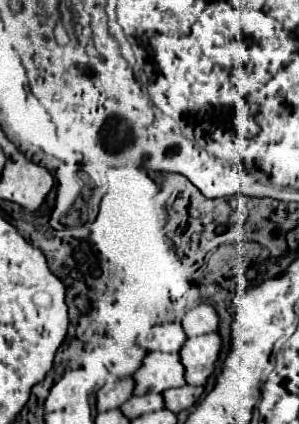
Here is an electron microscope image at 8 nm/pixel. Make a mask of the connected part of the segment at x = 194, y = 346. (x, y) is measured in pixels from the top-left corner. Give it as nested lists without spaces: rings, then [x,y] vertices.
[[[202,334],[188,338],[180,350],[180,360],[184,366],[184,378],[190,386],[204,386],[206,378],[214,372],[214,364],[220,354],[222,340],[218,334]]]

